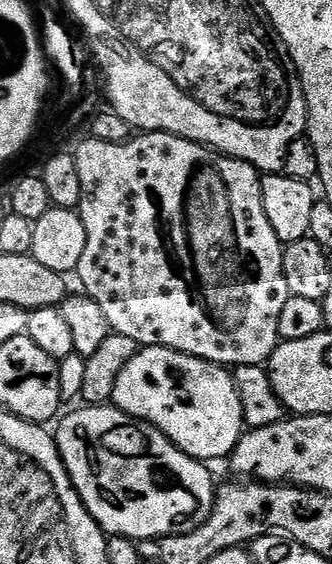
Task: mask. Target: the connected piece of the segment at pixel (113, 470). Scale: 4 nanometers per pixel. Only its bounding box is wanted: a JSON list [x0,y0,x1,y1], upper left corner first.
[55,405,215,541]

